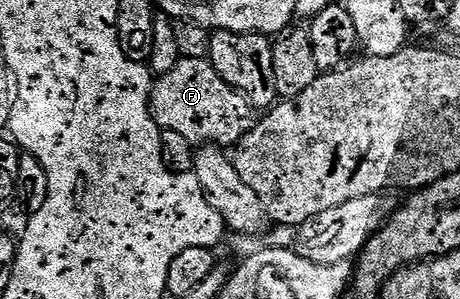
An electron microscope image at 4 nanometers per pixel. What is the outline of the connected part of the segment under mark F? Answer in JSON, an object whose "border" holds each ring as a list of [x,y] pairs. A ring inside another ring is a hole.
{"border":[[[190,57],[188,59],[178,59],[176,65],[157,79],[152,85],[152,117],[165,133],[173,132],[176,136],[181,136],[184,140],[189,140],[195,146],[235,146],[254,126],[252,112],[254,105],[247,100],[242,93],[229,86],[218,74],[218,70],[212,65],[211,59],[200,59]]]}

